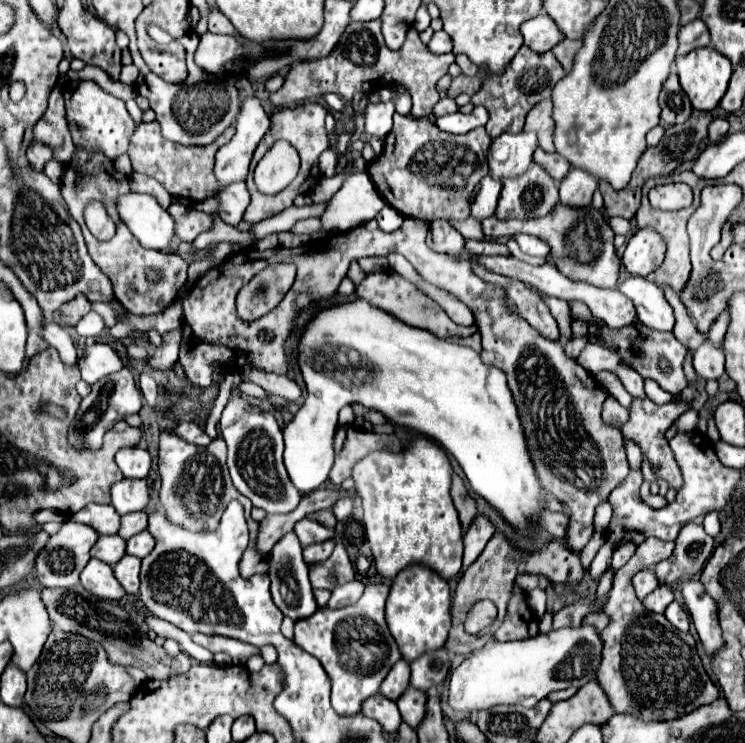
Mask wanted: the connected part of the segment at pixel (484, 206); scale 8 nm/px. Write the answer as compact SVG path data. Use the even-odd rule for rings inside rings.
M486 175L484 181L480 181L480 185L476 187L474 203L470 205L472 215L478 221L490 217L496 211L496 203L498 203L500 189L502 189L502 181L500 179L494 179L492 175Z

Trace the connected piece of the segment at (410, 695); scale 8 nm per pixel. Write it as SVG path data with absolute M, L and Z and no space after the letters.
M408 687L406 693L396 701L404 723L408 723L410 727L418 727L420 721L424 719L426 713L426 693L420 689L412 689Z

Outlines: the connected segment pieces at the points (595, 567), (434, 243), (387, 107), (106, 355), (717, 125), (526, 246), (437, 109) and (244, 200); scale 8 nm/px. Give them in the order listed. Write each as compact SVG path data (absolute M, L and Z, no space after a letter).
M606 541L606 543L600 547L598 555L594 557L594 561L592 561L592 565L590 565L590 573L592 573L594 577L602 575L602 573L604 573L604 571L610 567L612 553L614 553L614 549L612 549L612 543L610 543L610 541Z
M432 221L430 223L430 247L438 253L458 255L466 249L466 241L448 221Z
M388 101L388 103L368 103L366 109L364 109L364 131L366 135L372 135L372 137L386 137L392 129L392 115L394 115L394 103Z
M94 343L92 347L86 349L84 357L78 361L78 367L82 371L82 381L92 385L102 377L120 371L124 365L110 345Z
M712 119L710 127L708 127L708 137L712 143L718 143L720 139L724 139L728 133L728 121L726 119Z
M514 235L514 239L518 241L522 253L526 255L534 255L534 257L546 257L550 253L548 245L544 241L540 241L538 237L532 235Z
M443 98L438 101L432 110L432 114L437 118L446 114L454 113L459 110L459 106L456 104L455 99Z
M232 183L220 193L220 219L232 227L242 221L242 215L250 203L250 195L246 183Z

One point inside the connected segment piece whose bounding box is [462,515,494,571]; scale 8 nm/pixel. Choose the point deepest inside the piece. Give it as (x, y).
(481, 530)

